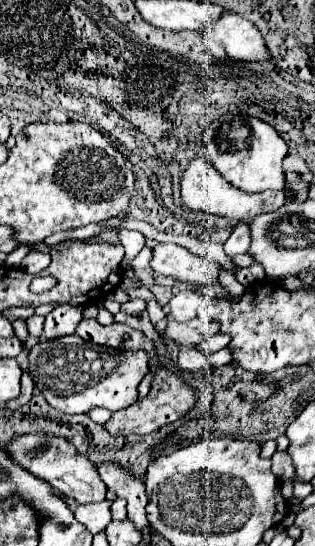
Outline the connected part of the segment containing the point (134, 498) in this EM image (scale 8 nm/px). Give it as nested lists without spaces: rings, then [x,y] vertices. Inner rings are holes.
[[[112,462],[98,466],[98,472],[100,472],[100,478],[106,484],[106,488],[128,502],[130,522],[138,530],[146,528],[148,526],[148,518],[146,518],[148,498],[144,492],[144,482],[136,480],[132,474],[124,472],[122,468],[118,468],[118,464],[112,464]]]

